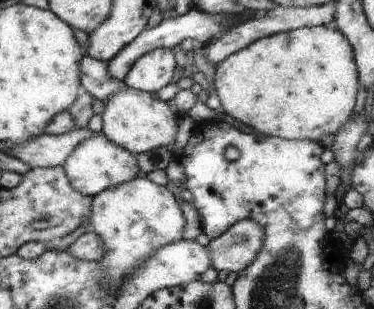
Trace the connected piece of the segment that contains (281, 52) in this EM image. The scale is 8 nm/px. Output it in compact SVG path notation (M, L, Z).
M322 25L287 30L287 32L273 34L256 40L245 46L245 48L230 54L225 60L222 60L217 64L213 79L212 85L215 89L215 94L217 94L217 98L219 98L219 110L221 112L227 114L227 116L231 116L233 120L241 122L243 126L251 128L253 132L257 132L257 134L261 136L279 137L285 140L311 140L311 142L317 143L319 140L331 136L331 134L334 135L335 132L337 132L337 128L339 128L341 124L347 122L347 116L351 116L351 110L353 110L355 98L357 98L358 74L353 60L351 46L349 46L347 38L345 38L345 36L343 36L337 29L325 28L325 26Z

